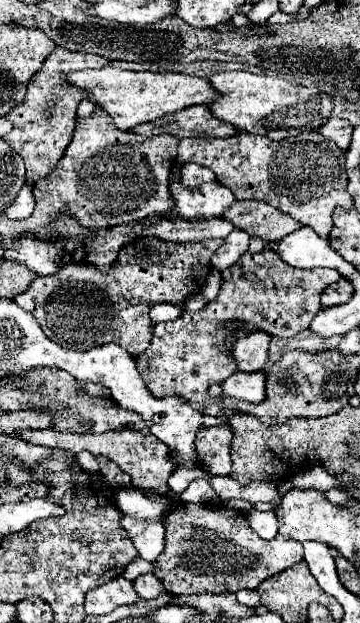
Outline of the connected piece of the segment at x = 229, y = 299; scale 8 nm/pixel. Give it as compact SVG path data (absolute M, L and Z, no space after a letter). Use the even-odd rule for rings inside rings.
M263 249L261 253L249 253L247 251L245 255L241 255L241 259L235 265L225 269L221 273L221 277L223 277L221 293L217 295L215 301L211 301L201 311L195 311L195 313L187 311L187 313L183 313L181 317L177 317L173 321L155 323L149 347L141 355L135 357L137 369L143 377L143 383L155 399L163 399L163 397L169 397L169 395L181 395L187 401L207 403L209 385L223 383L229 375L233 375L237 371L231 353L225 353L225 335L227 333L237 335L237 331L241 329L241 333L269 331L271 335L291 337L291 335L307 329L311 319L321 309L323 289L329 287L331 283L335 283L341 275L339 275L339 271L333 271L333 269L295 269L295 267L287 265L275 251ZM229 319L243 319L245 325L243 327L231 327L227 323Z

